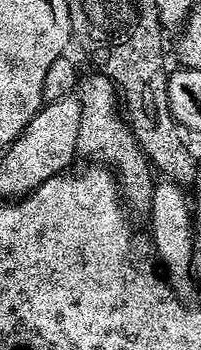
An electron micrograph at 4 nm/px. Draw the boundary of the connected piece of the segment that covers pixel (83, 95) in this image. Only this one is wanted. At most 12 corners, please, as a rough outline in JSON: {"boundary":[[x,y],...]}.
{"boundary":[[104,73],[80,78],[78,154],[112,170],[130,210],[148,210],[149,159]]}

